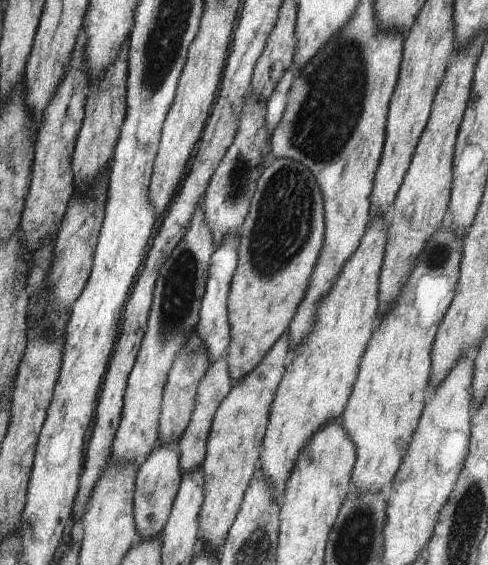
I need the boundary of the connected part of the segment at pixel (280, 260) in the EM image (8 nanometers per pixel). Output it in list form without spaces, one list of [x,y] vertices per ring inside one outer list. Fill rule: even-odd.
[[[273,158],[262,172],[255,197],[252,198],[251,211],[239,233],[239,266],[229,294],[232,343],[226,357],[234,385],[251,374],[289,331],[323,247],[323,194],[311,171],[298,160]]]

